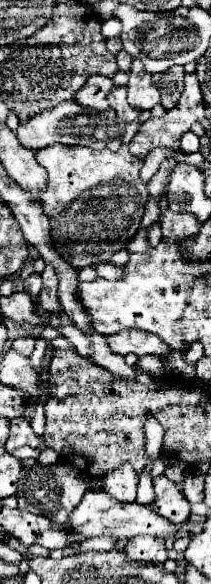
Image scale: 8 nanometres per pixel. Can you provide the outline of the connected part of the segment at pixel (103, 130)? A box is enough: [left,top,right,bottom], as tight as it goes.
[16,102,126,150]

